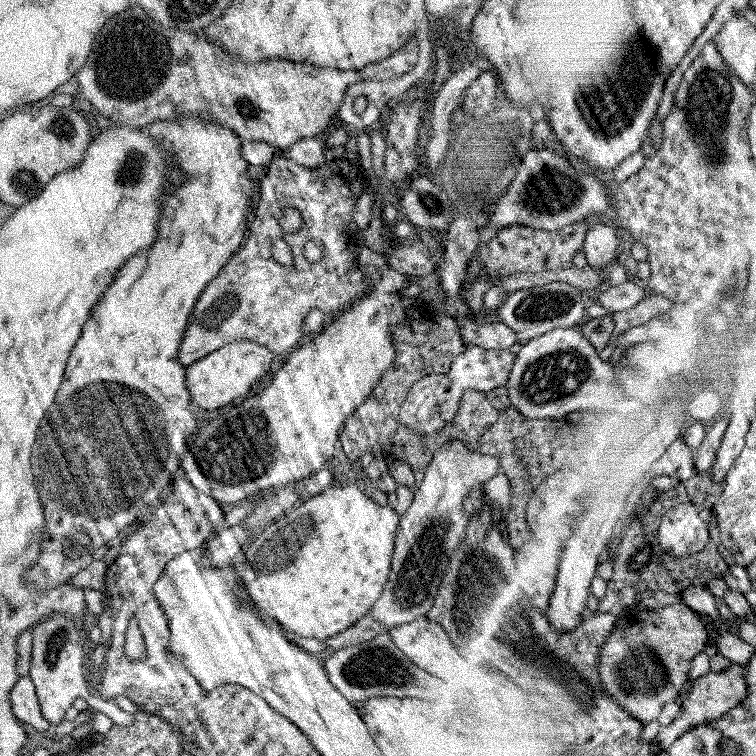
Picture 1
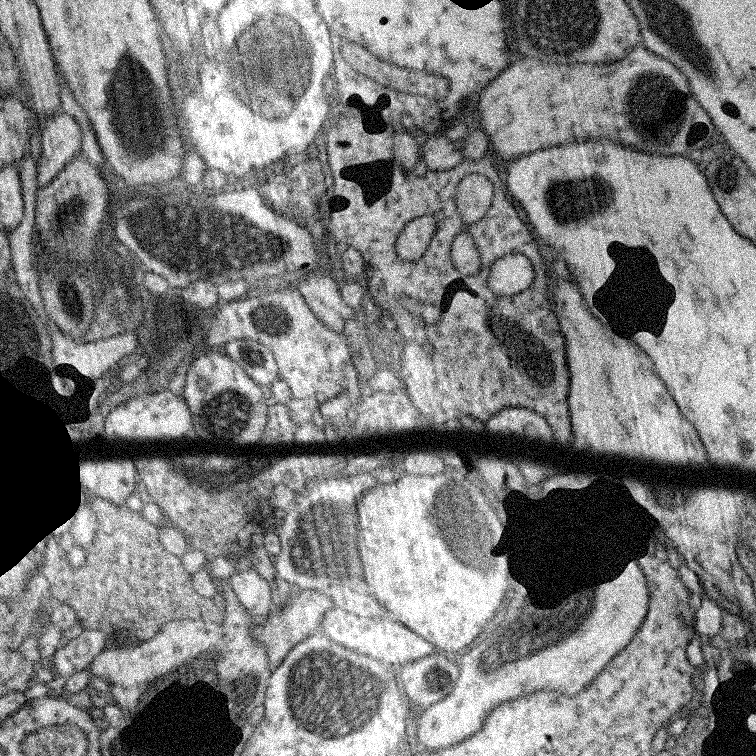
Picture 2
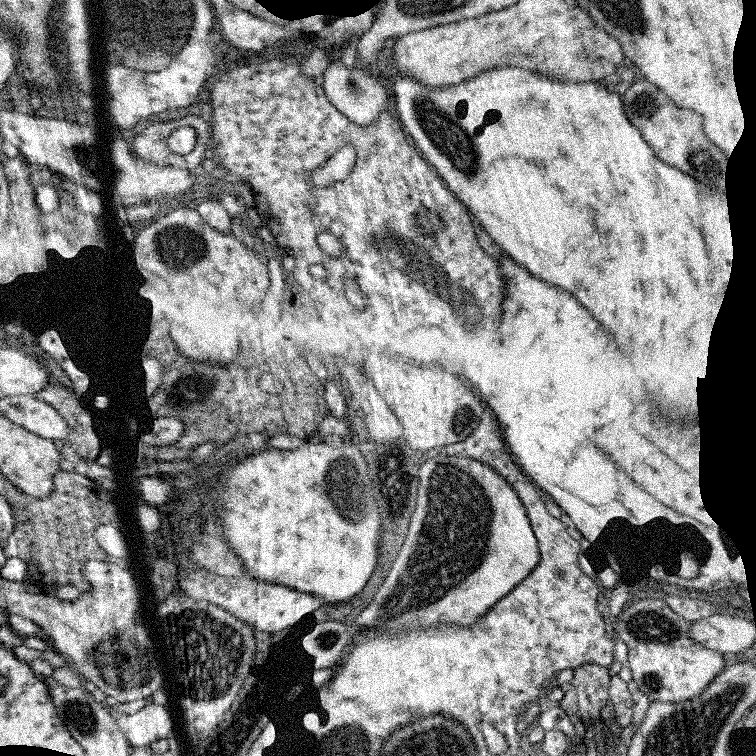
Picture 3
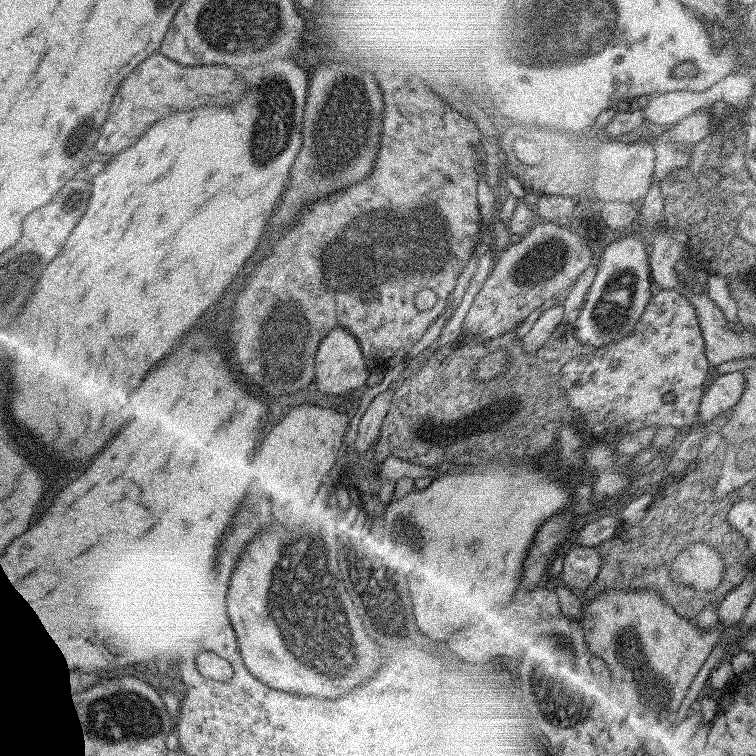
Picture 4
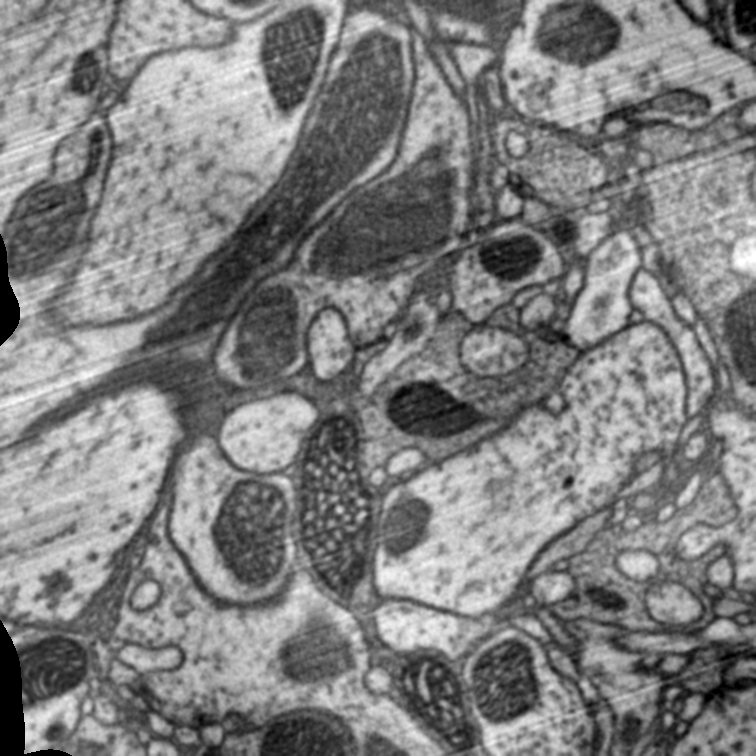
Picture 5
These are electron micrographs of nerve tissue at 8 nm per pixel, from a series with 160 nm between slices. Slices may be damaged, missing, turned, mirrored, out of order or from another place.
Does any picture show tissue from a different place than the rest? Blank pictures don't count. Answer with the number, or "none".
none

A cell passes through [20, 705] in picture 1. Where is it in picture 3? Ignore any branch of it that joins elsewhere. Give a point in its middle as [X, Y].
[722, 634]

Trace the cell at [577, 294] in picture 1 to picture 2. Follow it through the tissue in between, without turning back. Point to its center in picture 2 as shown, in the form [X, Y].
[254, 358]

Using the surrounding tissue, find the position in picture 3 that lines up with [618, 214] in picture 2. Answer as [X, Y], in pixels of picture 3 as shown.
[524, 162]

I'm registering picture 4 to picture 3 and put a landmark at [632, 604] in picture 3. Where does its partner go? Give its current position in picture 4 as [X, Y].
[149, 690]

